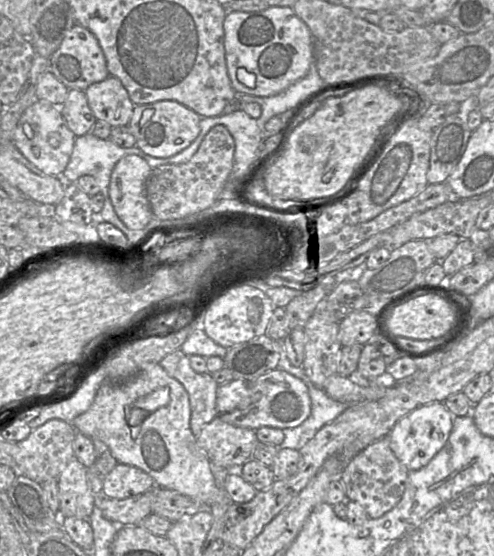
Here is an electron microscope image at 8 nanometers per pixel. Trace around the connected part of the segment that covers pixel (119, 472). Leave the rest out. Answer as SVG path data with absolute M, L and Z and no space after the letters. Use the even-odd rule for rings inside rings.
M118 462L104 479L102 496L126 499L143 494L154 486L154 479L145 471Z

